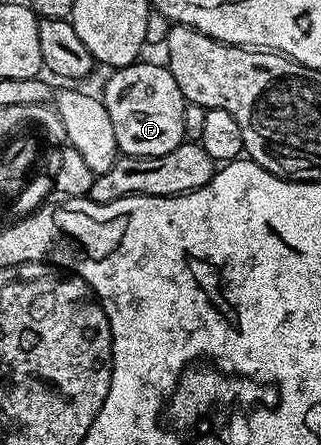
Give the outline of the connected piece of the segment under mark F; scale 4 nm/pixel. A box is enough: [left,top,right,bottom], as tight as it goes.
[100,60,188,157]

